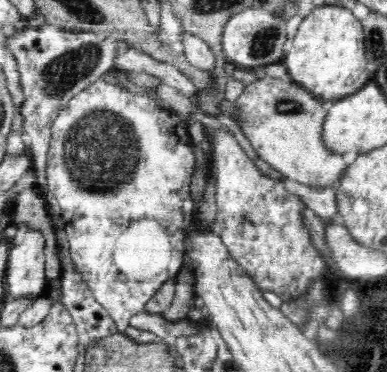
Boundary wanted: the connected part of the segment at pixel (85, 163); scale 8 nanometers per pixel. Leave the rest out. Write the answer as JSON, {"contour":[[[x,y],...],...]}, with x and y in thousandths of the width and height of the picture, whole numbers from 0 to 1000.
{"contour":[[[248,218],[191,255],[173,272],[171,285],[152,296],[132,333],[129,366],[119,441],[121,516],[160,586],[160,608],[171,626],[191,723],[233,772],[233,785],[248,798],[248,809],[279,831],[300,868],[305,895],[315,895],[333,874],[336,855],[354,847],[357,839],[372,836],[380,806],[398,796],[421,758],[450,753],[475,710],[481,634],[488,632],[506,583],[506,556],[494,532],[491,495],[496,495],[509,446],[509,417],[499,406],[486,333],[468,306],[444,306],[444,296],[434,296],[434,285],[424,290],[403,263],[388,263],[372,253],[346,253],[346,247],[331,247],[326,237],[310,237],[310,231],[295,231],[279,220]]]}

